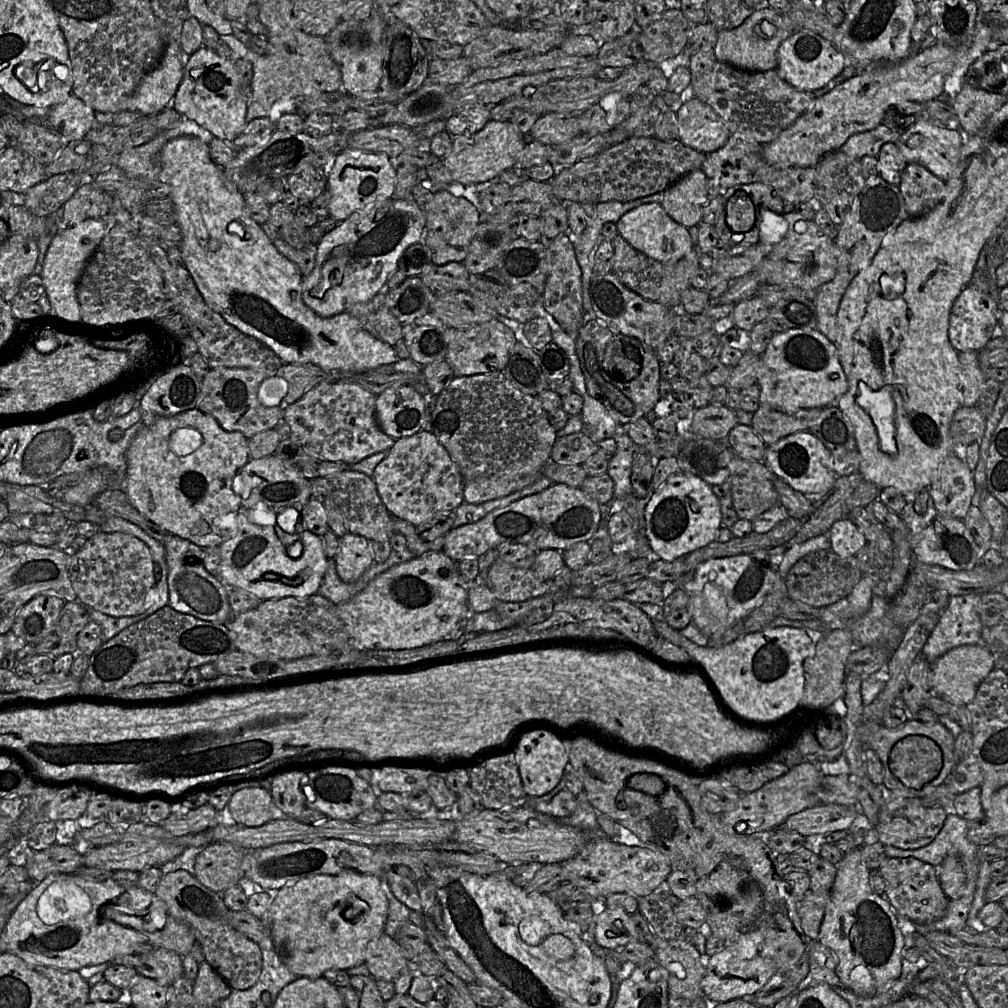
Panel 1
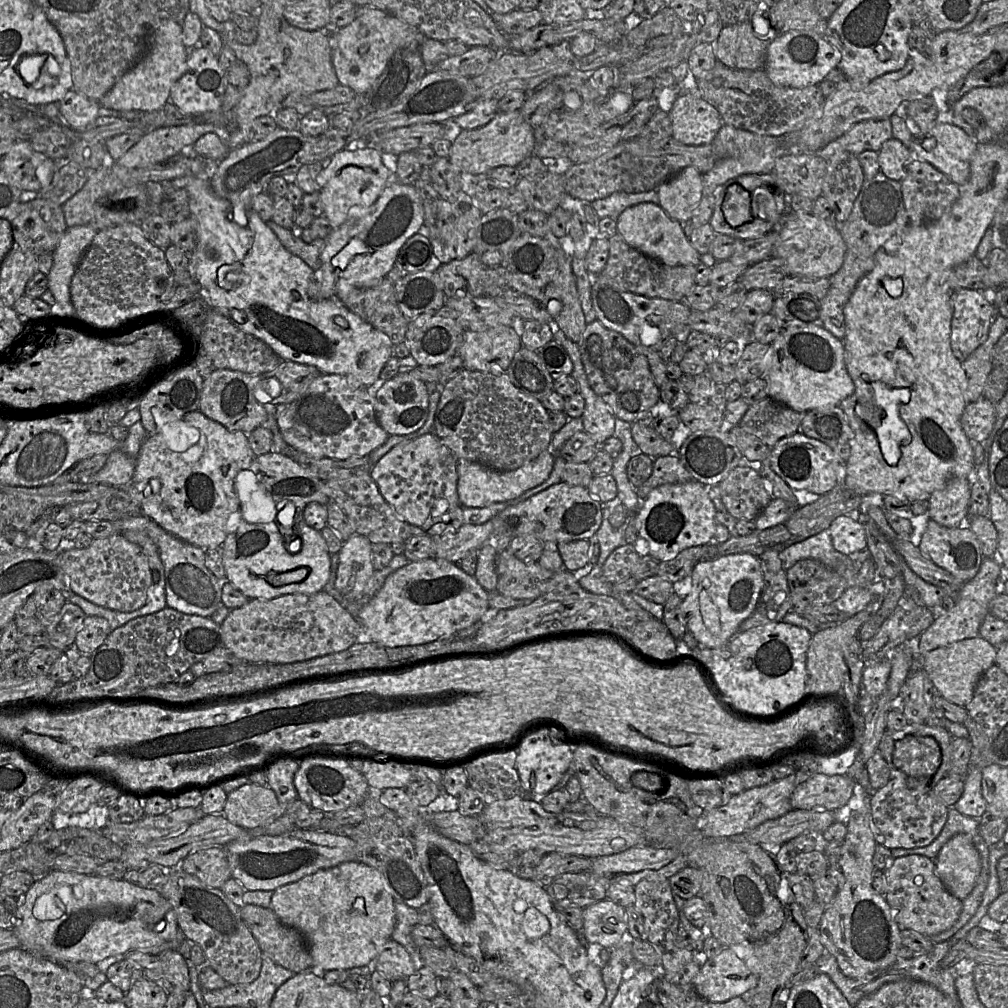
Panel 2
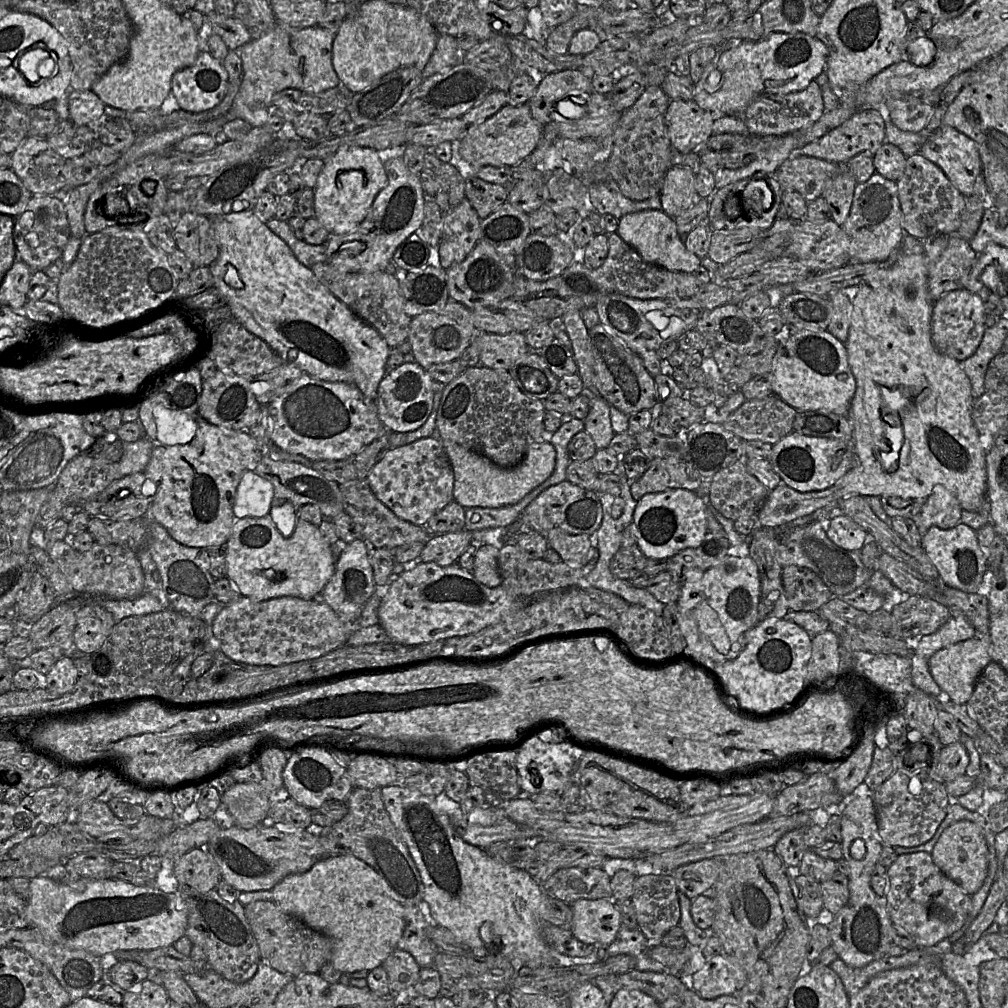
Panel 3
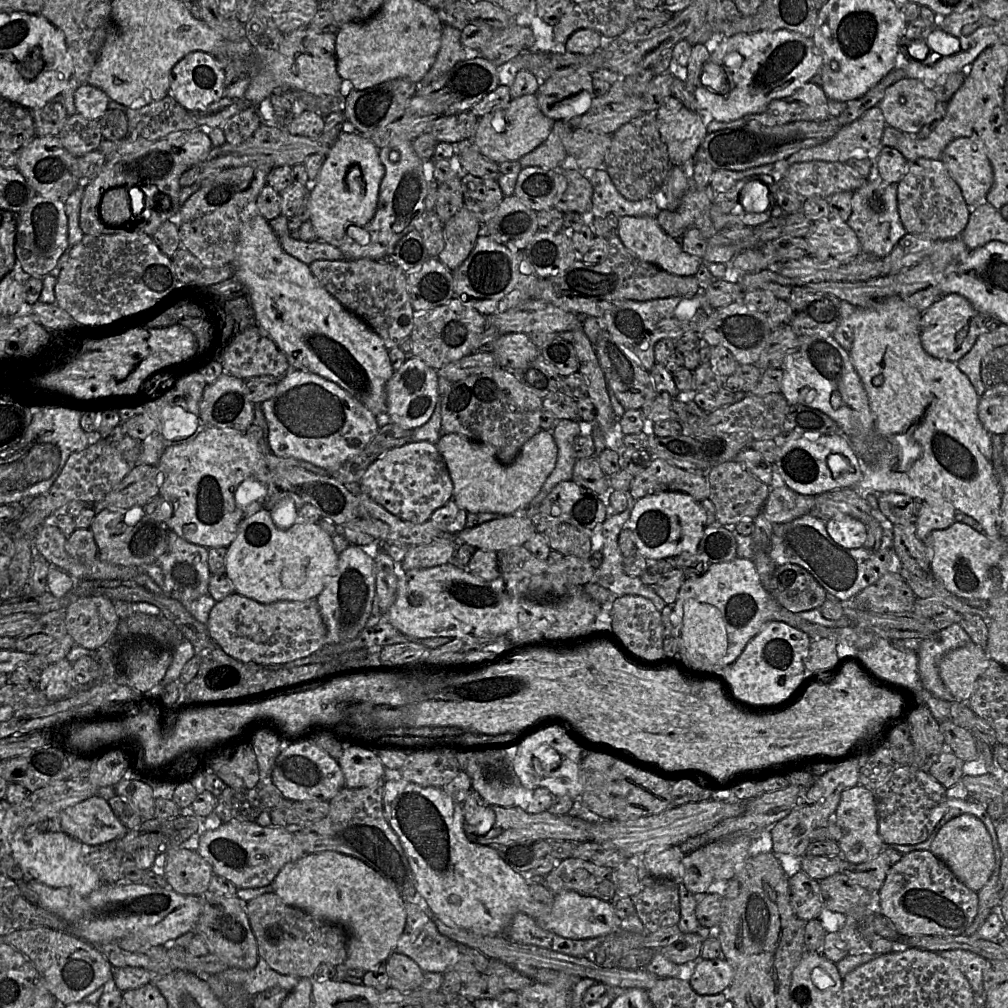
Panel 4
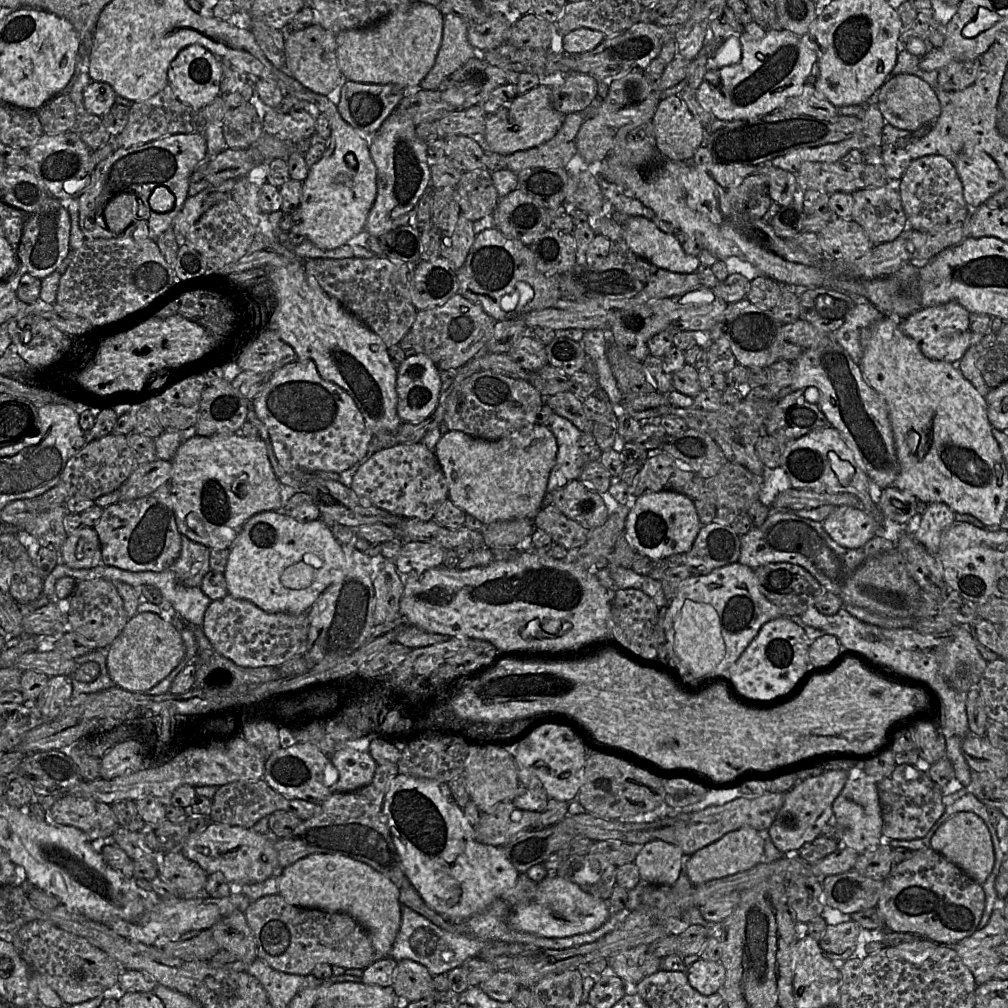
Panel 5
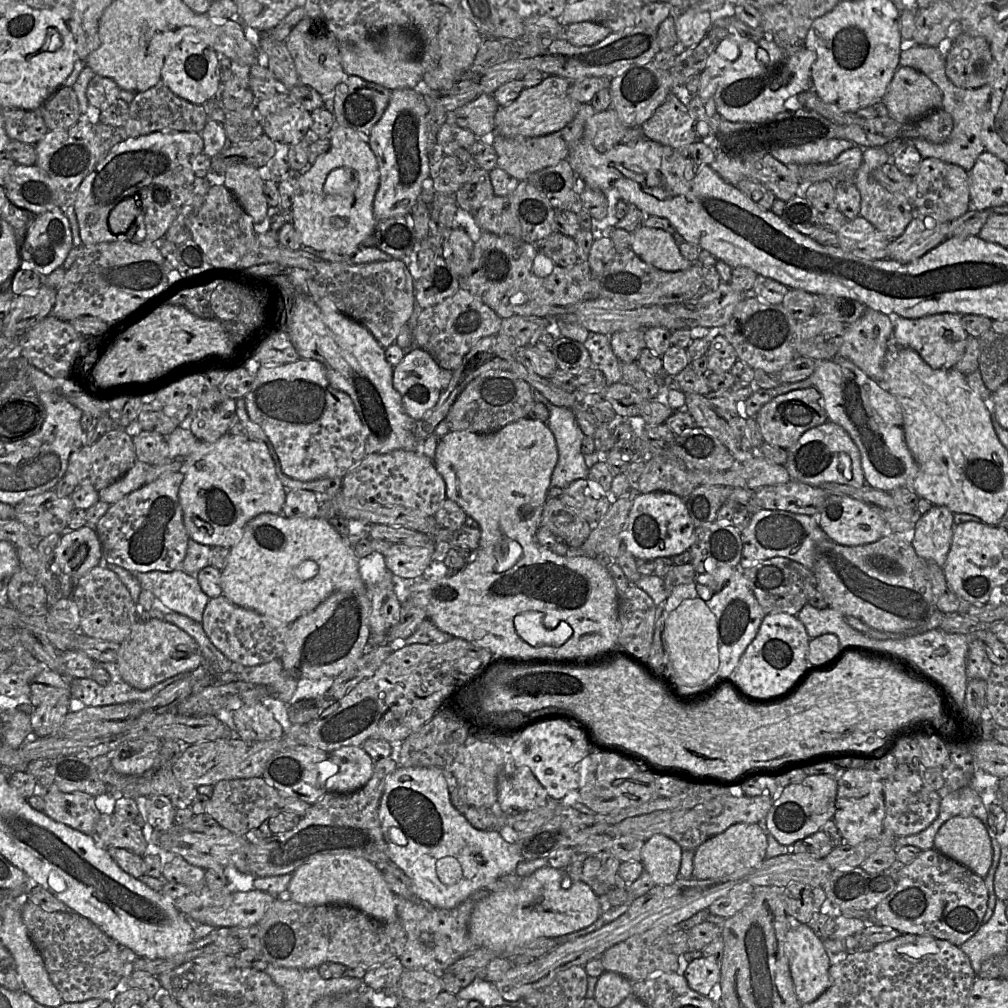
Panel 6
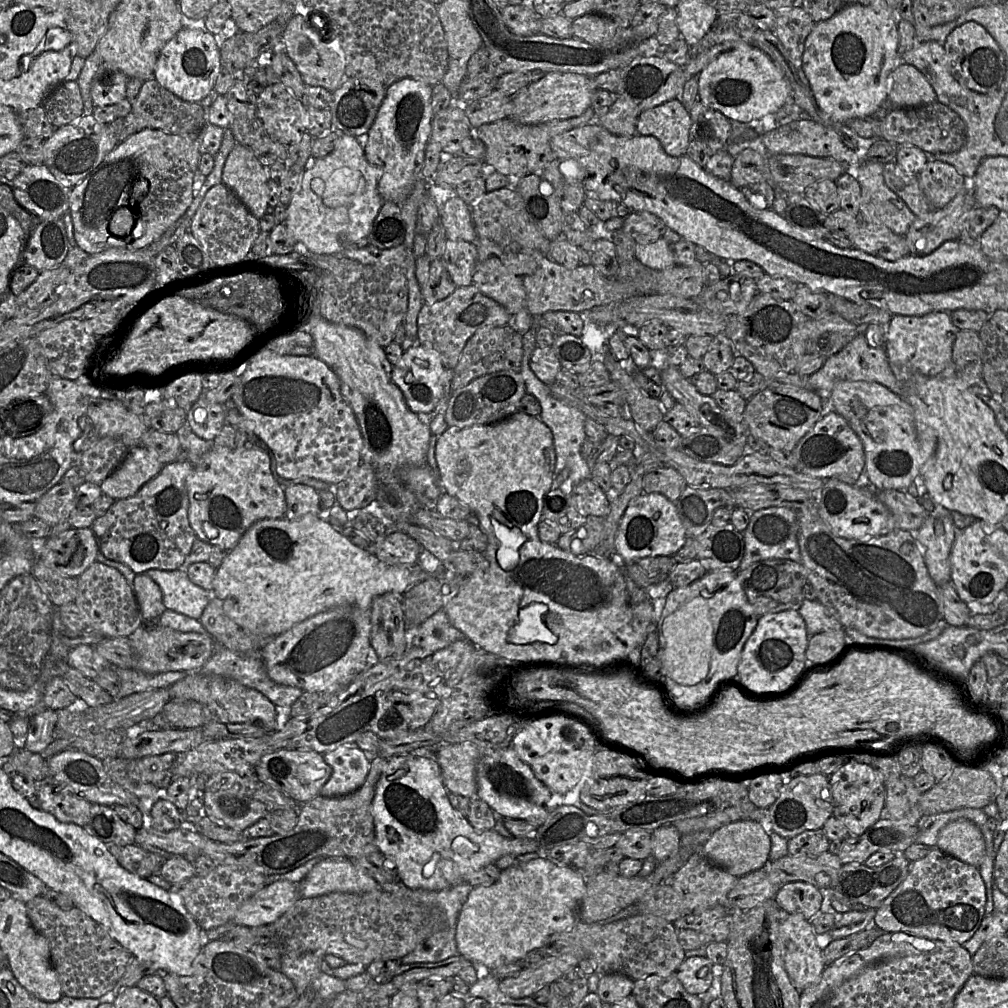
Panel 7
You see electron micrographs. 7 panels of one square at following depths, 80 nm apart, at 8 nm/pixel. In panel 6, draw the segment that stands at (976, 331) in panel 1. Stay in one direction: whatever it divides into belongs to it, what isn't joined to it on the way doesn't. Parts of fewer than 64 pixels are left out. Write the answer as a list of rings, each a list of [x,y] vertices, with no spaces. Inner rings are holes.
[[[942,312],[929,314],[919,318],[894,318],[893,342],[899,347],[915,350],[933,369],[950,369],[964,354],[967,334],[959,313]]]

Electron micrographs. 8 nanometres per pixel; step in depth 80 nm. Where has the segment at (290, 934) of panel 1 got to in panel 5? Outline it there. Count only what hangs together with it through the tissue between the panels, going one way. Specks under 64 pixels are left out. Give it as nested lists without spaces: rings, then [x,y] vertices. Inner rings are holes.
[[[312,854],[278,872],[279,895],[296,907],[345,913],[367,931],[375,960],[390,957],[401,924],[399,889],[371,866],[339,854]]]

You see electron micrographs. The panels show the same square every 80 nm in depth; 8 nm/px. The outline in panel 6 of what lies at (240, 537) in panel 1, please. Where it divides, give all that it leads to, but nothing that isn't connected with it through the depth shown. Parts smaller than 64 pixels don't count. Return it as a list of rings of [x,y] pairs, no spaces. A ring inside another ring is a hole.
[[[262,513],[247,523],[240,540],[230,548],[226,565],[221,571],[222,595],[235,605],[253,610],[268,620],[290,625],[303,615],[314,610],[320,603],[336,591],[364,588],[367,588],[370,591],[369,587],[363,582],[360,576],[358,562],[359,558],[355,554],[354,548],[347,543],[347,539],[342,537],[329,521],[318,516],[315,518],[287,518],[283,514]]]

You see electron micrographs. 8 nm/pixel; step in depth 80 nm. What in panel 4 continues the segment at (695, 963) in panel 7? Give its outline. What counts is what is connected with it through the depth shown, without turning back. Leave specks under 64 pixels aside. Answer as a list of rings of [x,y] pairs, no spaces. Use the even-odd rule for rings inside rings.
[[[724,958],[704,959],[695,968],[689,983],[699,995],[726,992],[734,979],[734,969]]]

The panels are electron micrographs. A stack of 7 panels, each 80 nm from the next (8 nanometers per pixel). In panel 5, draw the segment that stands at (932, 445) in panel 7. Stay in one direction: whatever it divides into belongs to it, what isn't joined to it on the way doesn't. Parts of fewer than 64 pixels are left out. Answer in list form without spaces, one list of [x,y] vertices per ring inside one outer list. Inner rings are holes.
[[[833,335],[824,337],[818,346],[806,350],[793,362],[792,391],[816,389],[820,410],[852,449],[871,483],[882,489],[891,486],[900,467],[889,410],[882,397],[866,381],[860,365],[833,339]]]

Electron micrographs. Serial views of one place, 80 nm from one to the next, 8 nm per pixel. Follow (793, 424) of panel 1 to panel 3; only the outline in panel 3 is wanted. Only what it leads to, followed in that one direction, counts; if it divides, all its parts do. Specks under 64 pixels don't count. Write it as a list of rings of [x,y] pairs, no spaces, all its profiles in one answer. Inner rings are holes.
[[[772,394],[764,399],[746,400],[721,424],[743,441],[775,445],[792,432],[797,410]]]

